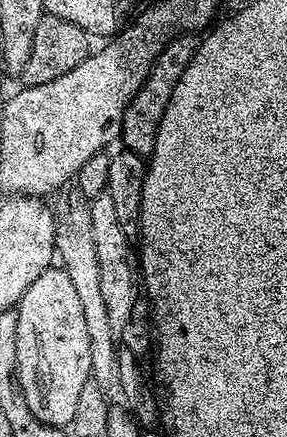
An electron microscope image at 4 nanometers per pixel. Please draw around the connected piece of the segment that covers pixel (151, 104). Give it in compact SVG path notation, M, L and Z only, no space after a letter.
M184 33L175 36L157 57L157 61L151 66L149 77L125 109L121 143L126 150L144 157L150 157L153 153L157 141L157 129L161 125L161 117L165 117L169 97L173 97L173 89L177 89L177 81L181 81L181 73L185 73L189 61L193 61L198 47L199 39L194 34Z

